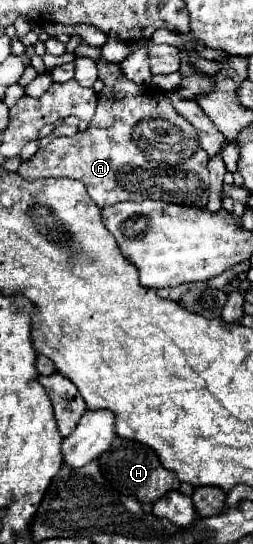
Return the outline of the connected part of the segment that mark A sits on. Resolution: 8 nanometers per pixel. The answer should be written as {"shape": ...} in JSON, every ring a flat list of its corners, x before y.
{"shape":[[100,58,96,64,98,78,104,82,104,88,98,96,98,108,94,118,90,120,88,130,78,132,70,138,54,138,44,150,38,150,30,162,20,164,18,174,28,182,40,178,80,180,98,208,114,206,124,200,162,200,204,208,208,202,208,154,200,148,192,124,174,110,172,102,168,100,168,96,164,96,164,92,150,86,138,86,124,78,120,64,106,62,104,58]]}

